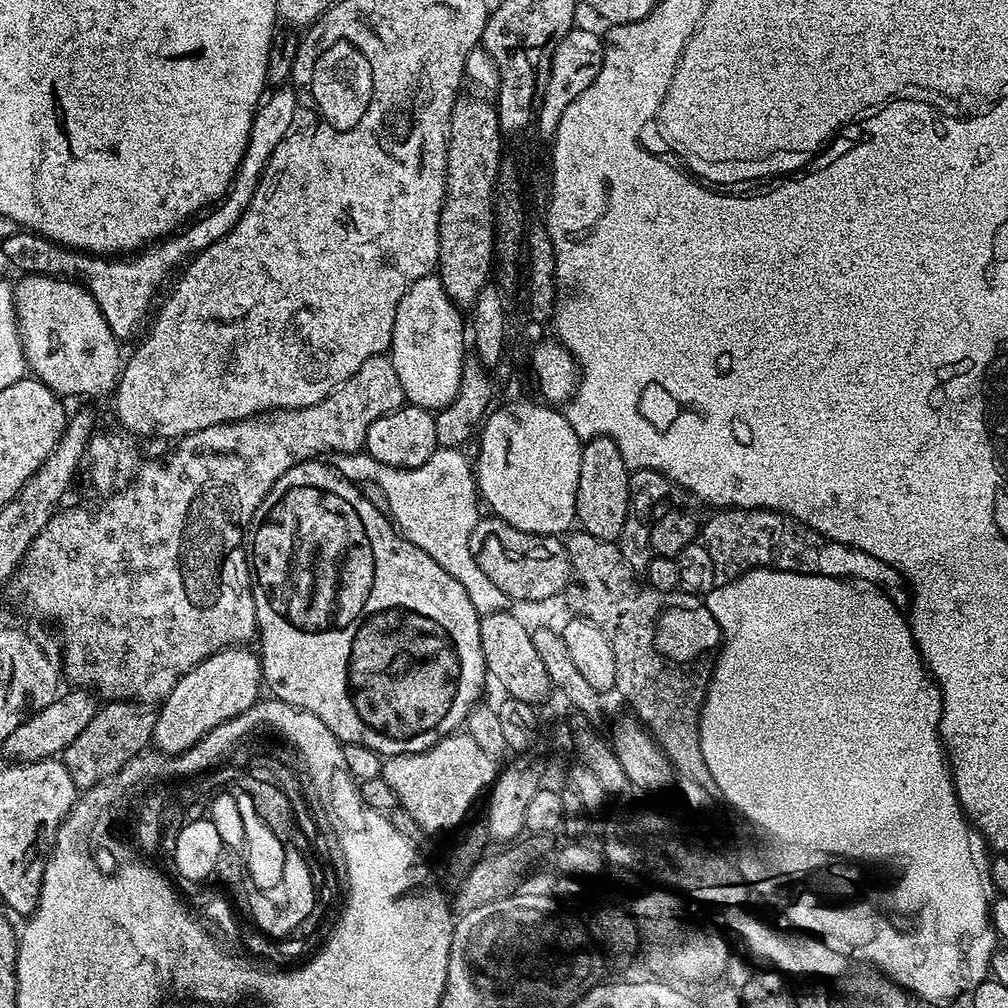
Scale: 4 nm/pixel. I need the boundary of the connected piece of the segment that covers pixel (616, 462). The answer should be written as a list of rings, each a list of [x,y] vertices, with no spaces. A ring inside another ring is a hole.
[[[595,436],[583,445],[576,500],[576,520],[583,531],[599,540],[619,541],[628,513],[629,475],[622,454],[618,454],[618,446],[614,446],[610,438]]]

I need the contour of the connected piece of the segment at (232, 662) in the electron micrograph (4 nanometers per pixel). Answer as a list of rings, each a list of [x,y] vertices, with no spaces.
[[[248,646],[224,648],[190,670],[170,690],[157,713],[151,743],[161,753],[179,754],[190,750],[214,726],[250,710],[262,696],[260,657]]]

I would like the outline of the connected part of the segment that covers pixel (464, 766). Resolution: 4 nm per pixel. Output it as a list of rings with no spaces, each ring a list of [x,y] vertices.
[[[457,730],[424,752],[387,757],[384,760],[382,775],[386,784],[394,790],[399,807],[401,809],[404,807],[403,811],[406,815],[414,818],[416,828],[419,831],[448,832],[451,828],[457,827],[456,829],[459,829],[469,819],[469,817],[467,818],[468,811],[479,800],[481,803],[482,797],[495,782],[497,771],[498,764],[494,757],[486,754],[486,750],[482,750],[482,746],[478,746],[478,742],[474,742],[474,738],[469,736],[467,731]]]

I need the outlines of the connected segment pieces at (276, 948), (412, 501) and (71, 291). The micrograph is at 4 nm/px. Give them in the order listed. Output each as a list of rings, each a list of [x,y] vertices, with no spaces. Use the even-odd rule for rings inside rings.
[[[310,814],[308,820],[302,824],[302,846],[294,846],[298,842],[290,842],[290,840],[284,840],[280,836],[280,848],[286,850],[286,852],[294,852],[296,856],[296,866],[298,870],[302,870],[302,876],[306,874],[306,866],[308,866],[308,874],[310,874],[310,880],[312,880],[312,908],[310,908],[310,916],[306,918],[316,918],[316,920],[304,920],[300,924],[294,924],[282,932],[274,932],[274,930],[268,930],[264,928],[256,918],[248,916],[247,924],[254,926],[254,928],[262,928],[260,936],[258,938],[250,938],[254,940],[252,946],[250,946],[250,952],[252,950],[258,950],[262,948],[266,954],[274,954],[276,960],[280,960],[280,968],[284,962],[290,960],[290,964],[294,966],[314,966],[316,960],[324,956],[325,952],[328,952],[328,946],[330,942],[324,940],[322,936],[322,930],[320,928],[341,928],[340,924],[344,924],[346,917],[348,917],[349,908],[352,906],[353,898],[344,898],[344,894],[340,892],[342,890],[342,880],[338,878],[336,880],[336,872],[346,872],[351,874],[349,868],[349,861],[341,850],[341,843],[339,838],[332,840],[330,844],[326,842],[326,832],[324,832],[324,824],[322,824],[322,818],[320,814]],[[312,870],[318,870],[320,874],[320,882],[314,880],[314,874]]]
[[[437,447],[434,454],[422,466],[417,468],[395,468],[378,462],[367,451],[337,452],[330,463],[357,485],[377,484],[384,495],[383,503],[388,503],[387,511],[397,529],[414,542],[438,566],[442,566],[458,582],[462,582],[462,590],[474,602],[474,610],[481,616],[505,611],[509,607],[508,596],[490,578],[486,578],[482,566],[474,562],[474,554],[470,550],[470,536],[474,534],[474,526],[482,518],[481,501],[478,499],[476,473],[471,459],[465,456],[460,448]]]
[[[21,275],[15,281],[16,324],[20,327],[20,341],[24,357],[28,359],[31,375],[44,383],[61,398],[68,396],[104,396],[113,391],[120,379],[122,356],[121,341],[111,332],[110,326],[99,309],[98,302],[84,284],[75,279],[59,276]]]

